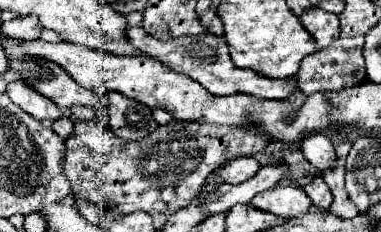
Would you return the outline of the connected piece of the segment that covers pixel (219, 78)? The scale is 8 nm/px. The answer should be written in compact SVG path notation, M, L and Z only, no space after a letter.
M129 26L129 40L131 44L141 50L147 56L157 58L159 62L163 62L165 66L169 66L175 72L181 72L197 82L201 82L201 86L205 86L211 94L215 96L231 96L237 92L247 92L251 96L257 98L273 98L273 100L283 100L289 94L293 94L293 90L299 90L297 80L295 78L265 78L253 70L243 70L233 66L233 60L229 58L229 46L225 36L217 38L215 34L197 34L197 36L181 36L181 38L173 38L173 40L157 40L151 34L147 34L141 26Z

